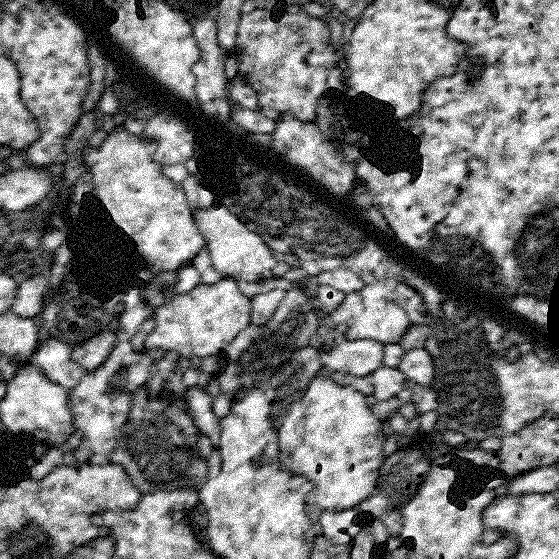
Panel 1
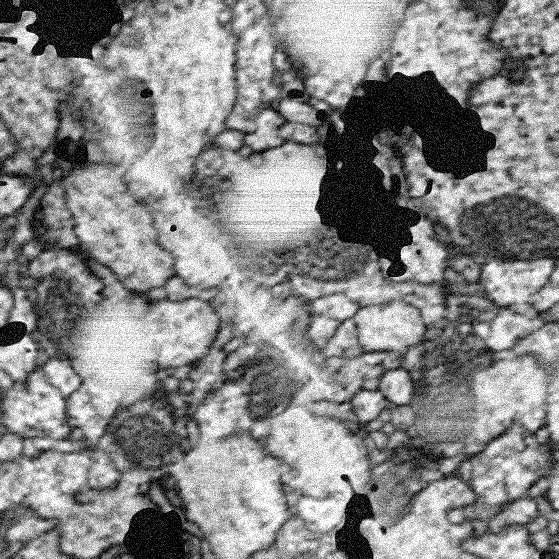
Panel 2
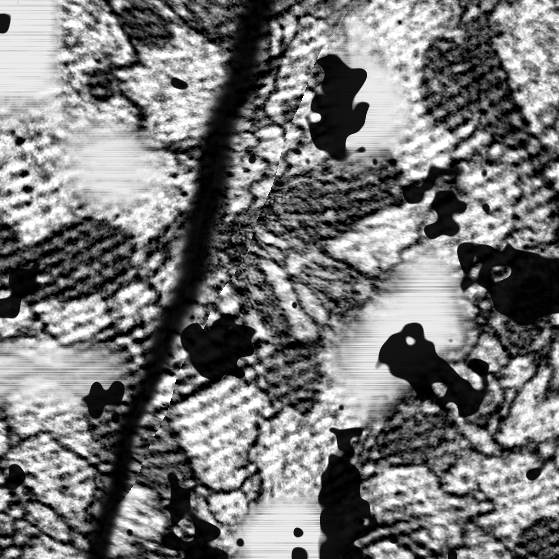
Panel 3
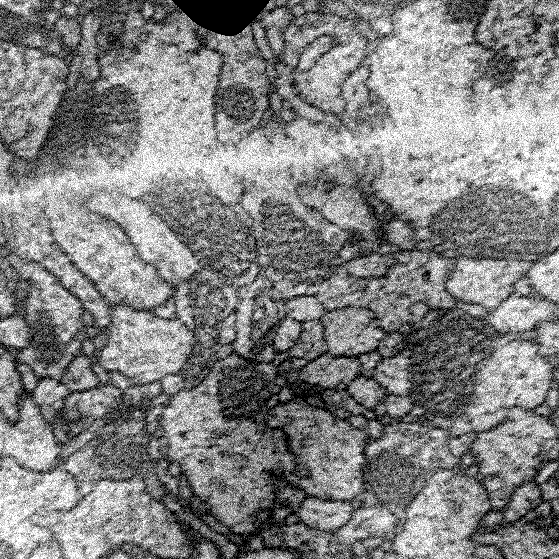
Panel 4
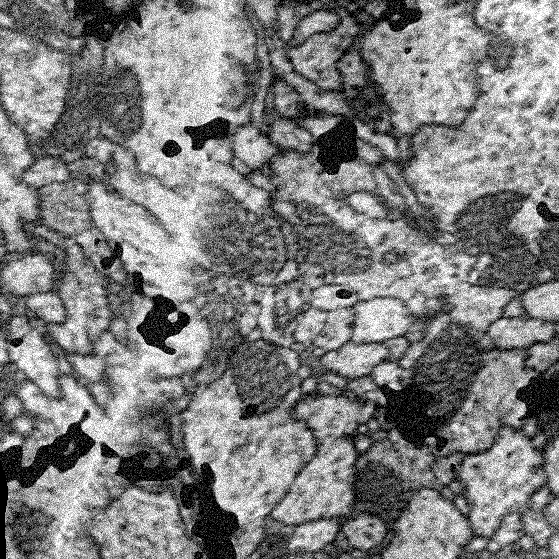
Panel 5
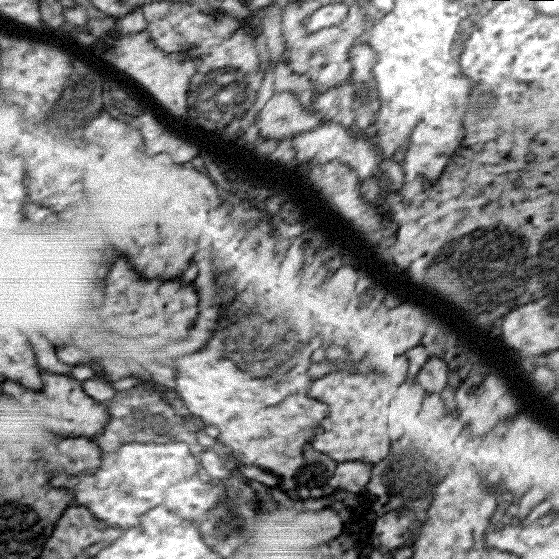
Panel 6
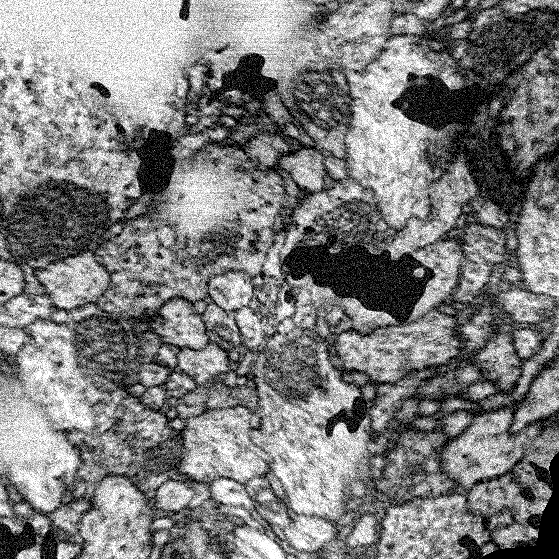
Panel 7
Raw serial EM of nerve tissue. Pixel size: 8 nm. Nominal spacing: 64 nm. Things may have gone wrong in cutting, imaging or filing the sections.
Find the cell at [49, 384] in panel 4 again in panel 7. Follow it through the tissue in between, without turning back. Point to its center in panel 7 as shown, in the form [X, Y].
[482, 391]

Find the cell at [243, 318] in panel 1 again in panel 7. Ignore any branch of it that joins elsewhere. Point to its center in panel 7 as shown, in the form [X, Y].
[390, 351]

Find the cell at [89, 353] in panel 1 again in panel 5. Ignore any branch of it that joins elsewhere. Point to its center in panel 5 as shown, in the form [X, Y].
[109, 351]

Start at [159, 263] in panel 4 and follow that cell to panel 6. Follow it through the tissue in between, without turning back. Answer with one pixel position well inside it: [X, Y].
[121, 141]

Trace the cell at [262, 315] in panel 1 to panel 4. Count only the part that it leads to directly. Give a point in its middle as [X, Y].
[226, 334]

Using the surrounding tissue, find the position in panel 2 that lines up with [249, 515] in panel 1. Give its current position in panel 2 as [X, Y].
[219, 489]

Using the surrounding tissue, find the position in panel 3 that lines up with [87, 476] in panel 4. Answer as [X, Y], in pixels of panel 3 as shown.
[444, 460]

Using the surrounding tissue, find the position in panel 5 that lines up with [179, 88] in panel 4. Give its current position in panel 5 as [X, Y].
[178, 53]

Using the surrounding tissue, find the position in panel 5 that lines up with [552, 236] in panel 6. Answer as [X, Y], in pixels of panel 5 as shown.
[551, 234]

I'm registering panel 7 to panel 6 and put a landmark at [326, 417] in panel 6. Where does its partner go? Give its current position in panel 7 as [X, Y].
[249, 441]

